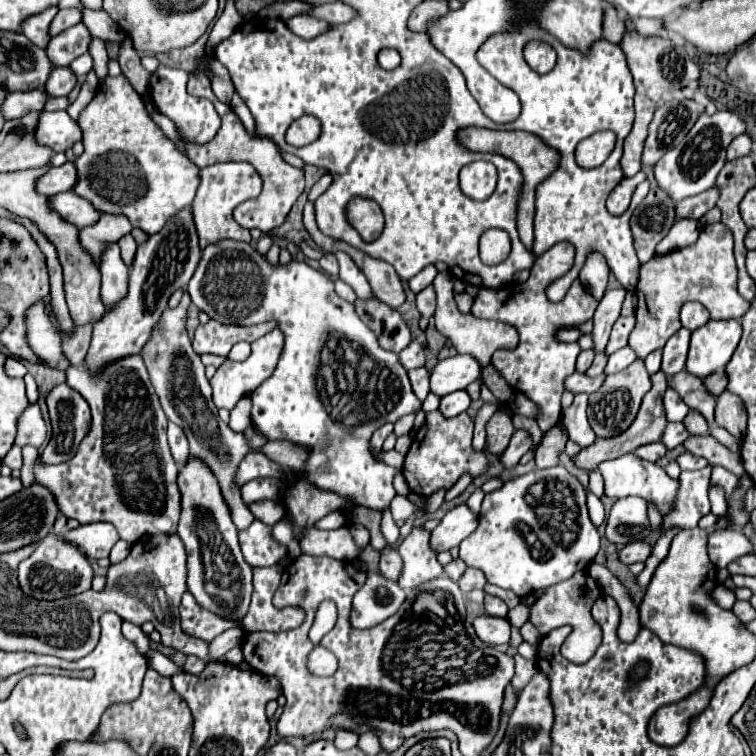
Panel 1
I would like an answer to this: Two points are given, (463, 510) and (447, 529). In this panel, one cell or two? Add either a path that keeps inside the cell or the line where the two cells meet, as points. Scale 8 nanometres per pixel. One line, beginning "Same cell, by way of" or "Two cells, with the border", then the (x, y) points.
Same cell, by way of (457, 521)

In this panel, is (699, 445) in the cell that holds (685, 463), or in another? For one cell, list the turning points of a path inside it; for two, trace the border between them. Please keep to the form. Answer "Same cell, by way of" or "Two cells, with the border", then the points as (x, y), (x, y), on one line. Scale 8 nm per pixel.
Two cells, with the border (686, 451), (691, 452), (692, 454), (694, 454), (694, 456), (701, 456), (706, 458), (706, 460), (708, 460), (709, 463)

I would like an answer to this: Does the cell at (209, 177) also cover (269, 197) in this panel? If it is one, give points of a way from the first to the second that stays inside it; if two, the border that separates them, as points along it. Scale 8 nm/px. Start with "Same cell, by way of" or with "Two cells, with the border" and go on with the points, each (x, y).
Two cells, with the border (200, 168), (227, 162), (248, 162), (248, 164), (254, 166), (259, 177), (263, 180), (262, 191), (257, 198), (238, 204), (234, 208), (233, 214)

